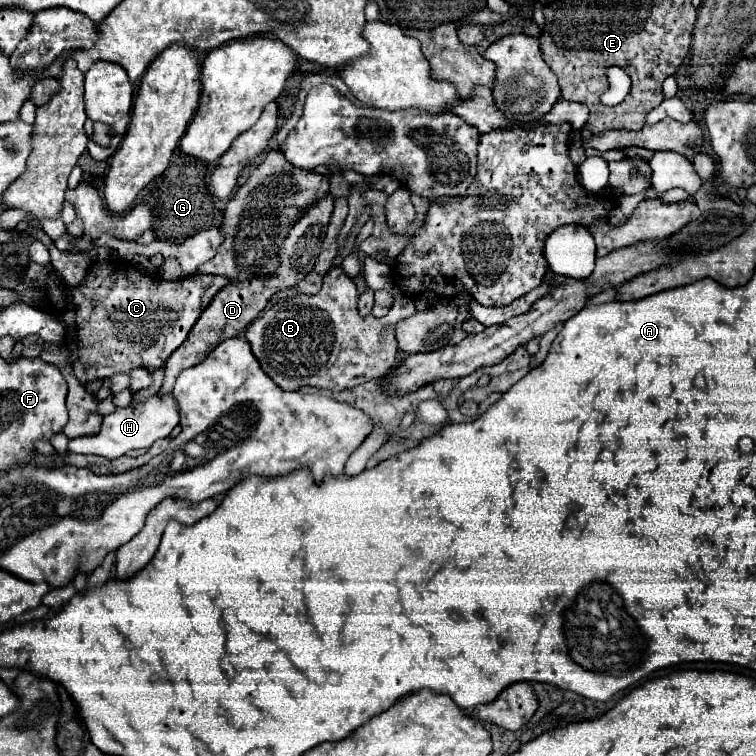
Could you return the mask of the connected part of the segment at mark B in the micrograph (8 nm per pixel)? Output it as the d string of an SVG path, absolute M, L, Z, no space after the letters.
M332 267L322 283L320 293L304 295L304 293L288 293L288 297L274 299L264 313L252 321L246 329L246 339L252 347L252 353L262 365L262 371L284 391L298 391L300 387L322 387L332 391L342 391L366 383L370 379L380 379L388 373L392 365L396 365L396 339L394 325L417 312L412 299L396 301L386 317L360 317L358 315L358 289L354 281L344 273L342 267Z

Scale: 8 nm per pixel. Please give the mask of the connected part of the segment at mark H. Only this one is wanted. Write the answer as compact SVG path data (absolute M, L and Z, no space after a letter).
M154 393L142 403L134 403L134 399L132 399L128 407L118 407L114 413L104 415L100 433L72 439L68 443L68 451L100 455L104 459L118 459L132 449L148 449L156 439L168 437L178 423L180 423L180 409L176 405L174 395L172 393Z

